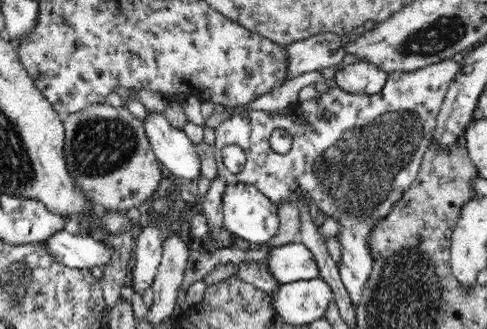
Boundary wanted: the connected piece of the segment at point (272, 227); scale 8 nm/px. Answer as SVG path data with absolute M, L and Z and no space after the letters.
M248 183L230 184L223 194L223 225L234 237L244 238L258 247L270 243L271 238L279 229L279 210L256 185Z

